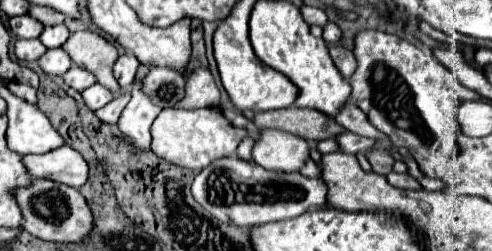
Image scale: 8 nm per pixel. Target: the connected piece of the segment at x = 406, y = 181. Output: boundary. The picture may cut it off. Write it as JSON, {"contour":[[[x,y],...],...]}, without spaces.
{"contour":[[[392,171],[386,179],[388,179],[388,183],[390,183],[392,187],[398,187],[398,189],[414,189],[414,191],[422,189],[422,185],[420,185],[414,177],[410,177],[408,173],[400,175],[400,173],[394,173],[394,171]]]}

